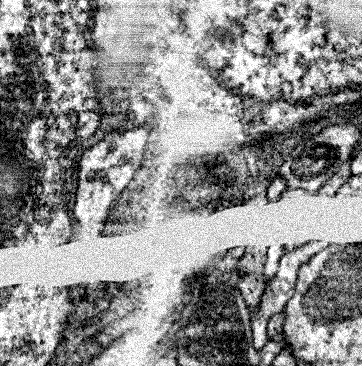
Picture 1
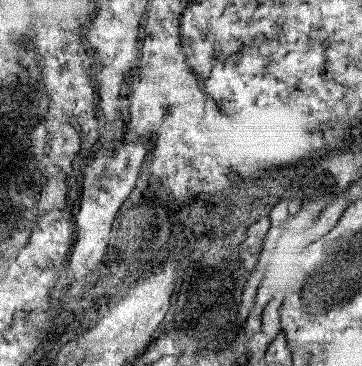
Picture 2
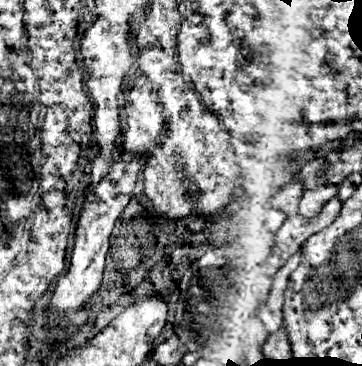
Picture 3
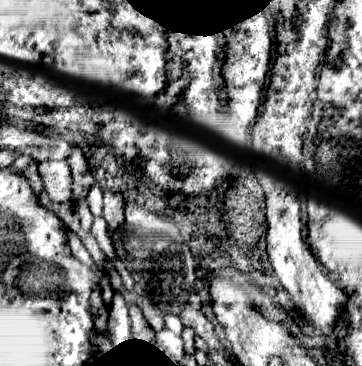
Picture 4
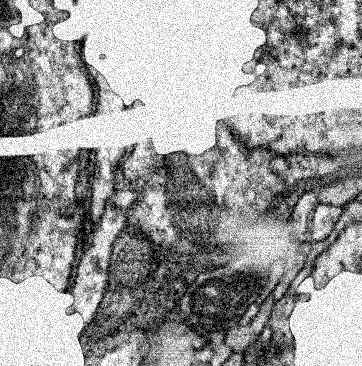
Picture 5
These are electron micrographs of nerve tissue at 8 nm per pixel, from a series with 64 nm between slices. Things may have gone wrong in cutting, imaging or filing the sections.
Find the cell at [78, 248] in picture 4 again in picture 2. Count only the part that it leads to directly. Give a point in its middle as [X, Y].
[271, 315]

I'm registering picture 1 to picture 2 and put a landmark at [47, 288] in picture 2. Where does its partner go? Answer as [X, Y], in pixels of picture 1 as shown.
[47, 318]

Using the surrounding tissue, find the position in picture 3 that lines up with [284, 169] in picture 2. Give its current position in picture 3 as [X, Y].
[282, 159]

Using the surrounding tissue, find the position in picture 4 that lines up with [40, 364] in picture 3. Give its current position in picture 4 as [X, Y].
[324, 346]

